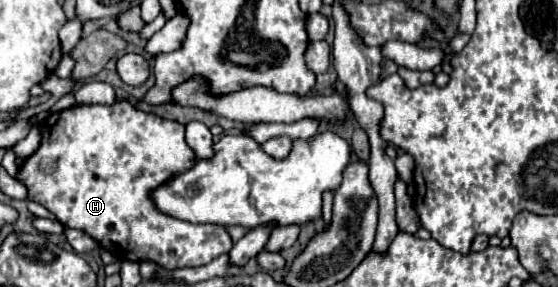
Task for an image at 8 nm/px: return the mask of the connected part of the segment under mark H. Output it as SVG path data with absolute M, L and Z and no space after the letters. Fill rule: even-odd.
M117 99L113 105L73 105L65 111L59 111L59 113L51 113L47 119L43 119L39 123L39 131L41 131L41 145L39 149L29 155L21 165L19 165L19 171L17 171L17 181L21 181L27 189L29 189L29 199L43 205L45 209L49 209L57 221L61 221L65 227L73 227L73 229L81 229L85 231L87 235L91 235L105 251L109 251L113 257L119 257L119 259L127 259L127 261L153 261L165 269L181 269L181 267L199 267L199 265L207 265L209 261L213 261L215 257L219 257L221 253L229 253L229 249L233 247L231 243L231 237L227 235L225 227L221 225L193 225L193 223L187 223L187 221L179 221L179 219L173 219L169 215L163 215L155 209L153 201L149 199L149 193L159 187L161 183L165 183L167 179L187 171L193 163L195 163L195 153L193 149L185 143L185 127L181 123L175 123L175 121L167 121L155 113L145 113L137 107L133 107L129 101L125 99Z

